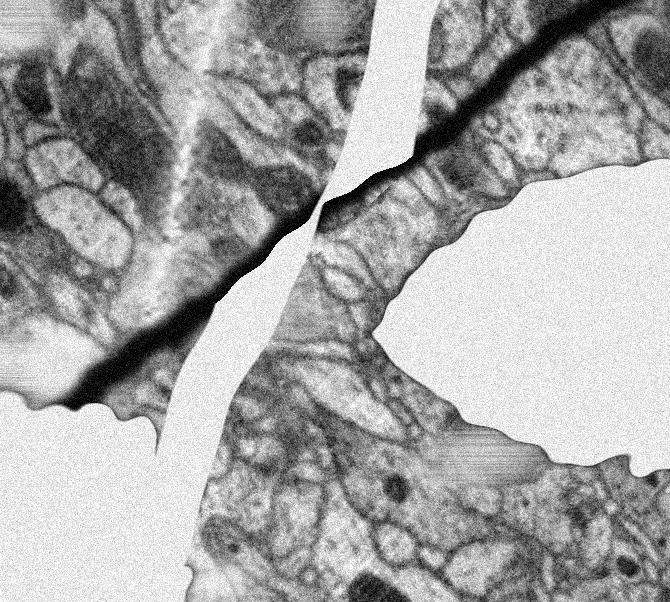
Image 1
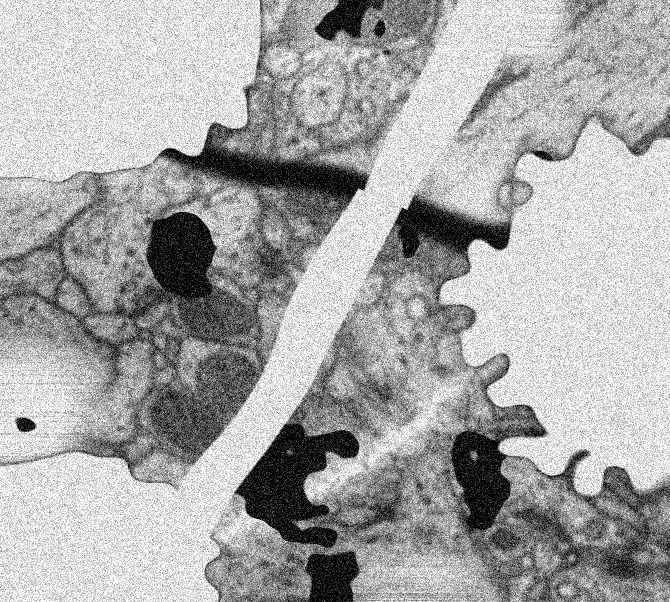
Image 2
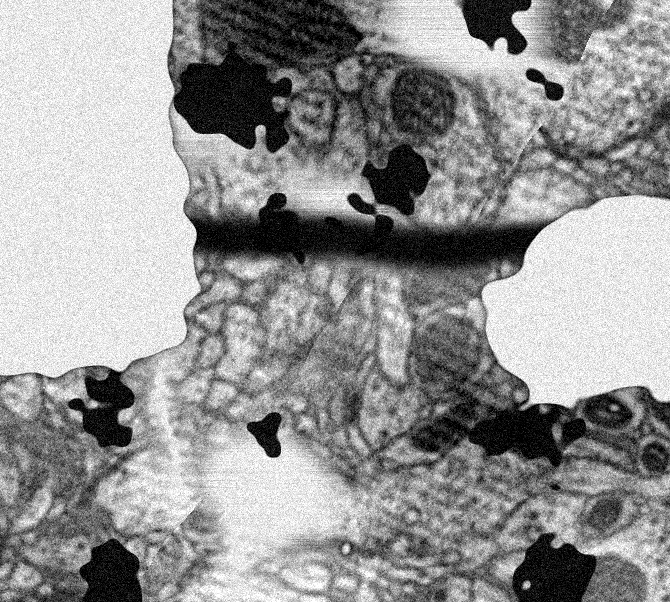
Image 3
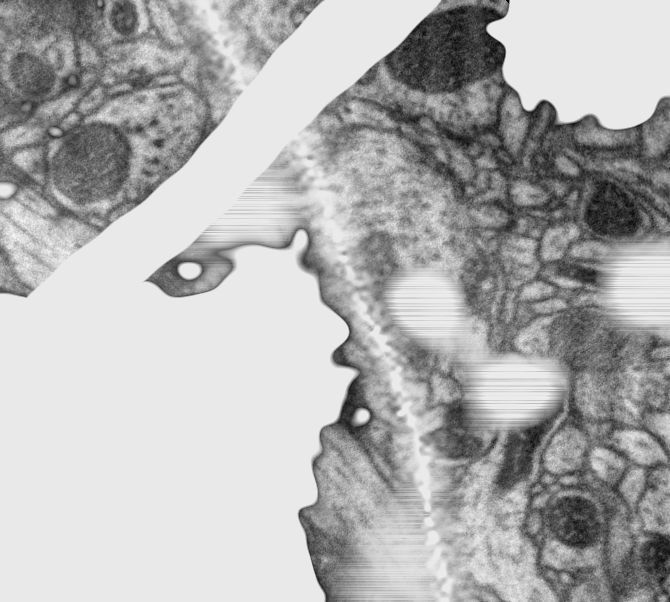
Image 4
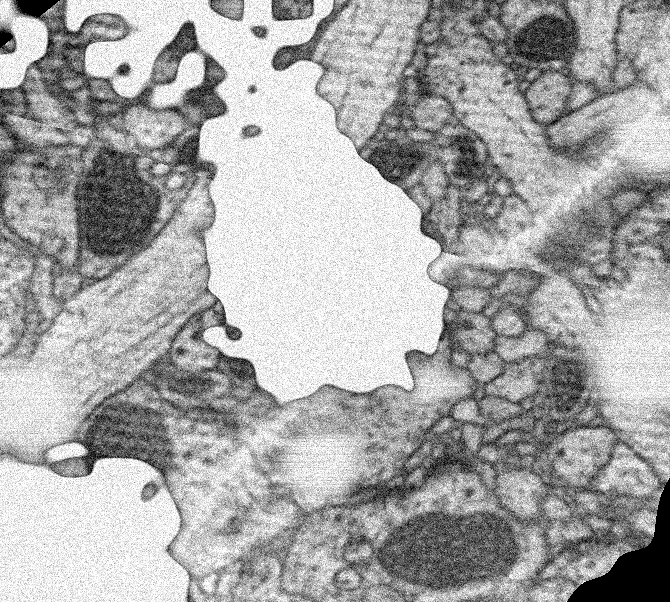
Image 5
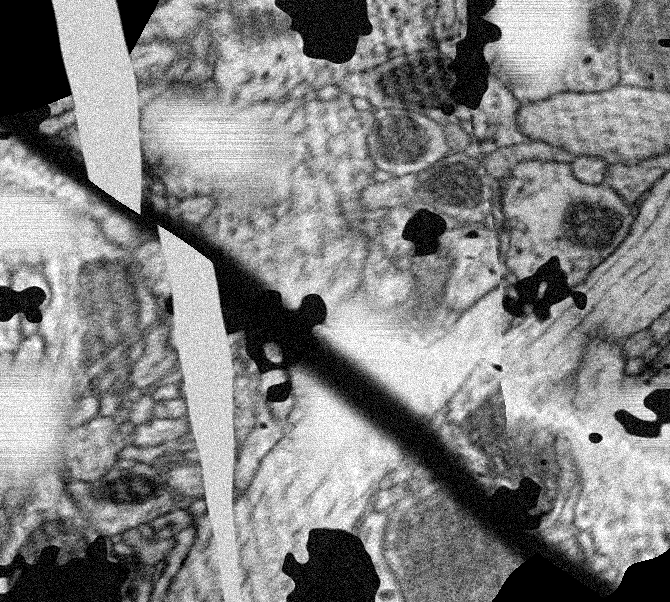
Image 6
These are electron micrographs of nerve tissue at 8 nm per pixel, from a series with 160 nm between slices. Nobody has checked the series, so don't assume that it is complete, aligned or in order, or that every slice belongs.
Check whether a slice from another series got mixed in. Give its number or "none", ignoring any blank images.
1

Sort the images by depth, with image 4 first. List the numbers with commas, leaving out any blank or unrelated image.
4, 5, 6, 2, 3

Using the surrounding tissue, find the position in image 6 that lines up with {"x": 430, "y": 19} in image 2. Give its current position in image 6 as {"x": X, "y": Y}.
{"x": 401, "y": 541}

